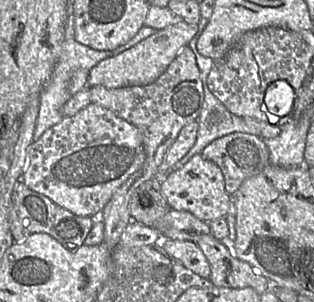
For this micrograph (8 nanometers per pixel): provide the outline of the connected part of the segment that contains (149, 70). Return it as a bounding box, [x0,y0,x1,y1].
[88,20,196,88]

